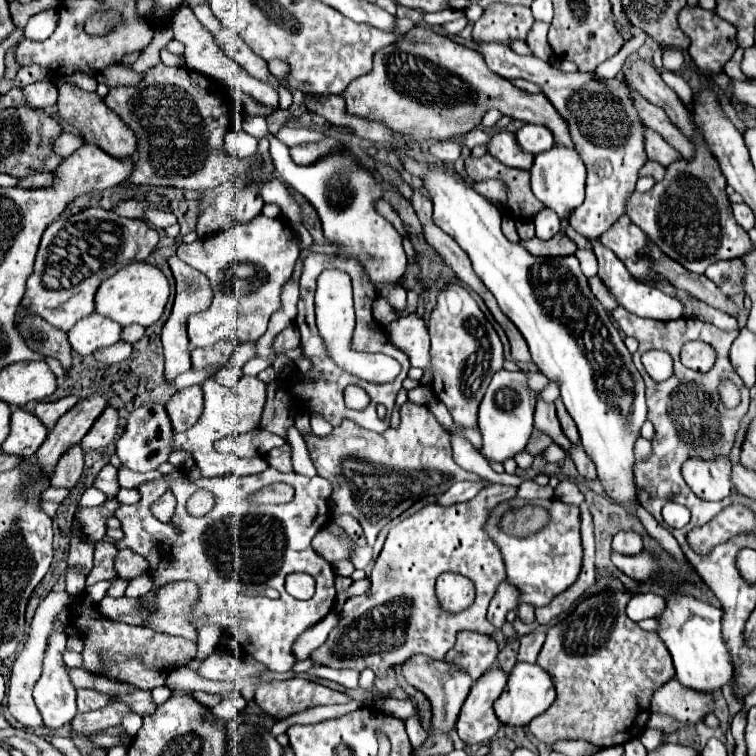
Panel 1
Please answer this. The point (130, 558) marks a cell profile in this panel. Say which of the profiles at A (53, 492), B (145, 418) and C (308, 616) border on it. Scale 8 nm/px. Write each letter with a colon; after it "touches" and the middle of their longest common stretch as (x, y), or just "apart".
A: apart
B: apart
C: touches (137, 554)

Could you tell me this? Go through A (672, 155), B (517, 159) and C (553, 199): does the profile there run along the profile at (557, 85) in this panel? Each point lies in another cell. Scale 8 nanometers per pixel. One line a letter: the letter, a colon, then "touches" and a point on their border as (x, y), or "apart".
A: touches (644, 144)
B: apart
C: touches (585, 178)

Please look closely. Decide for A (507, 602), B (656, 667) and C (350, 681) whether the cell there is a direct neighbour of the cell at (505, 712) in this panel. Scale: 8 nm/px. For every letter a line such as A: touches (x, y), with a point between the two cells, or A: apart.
A: apart
B: touches (553, 687)
C: apart

